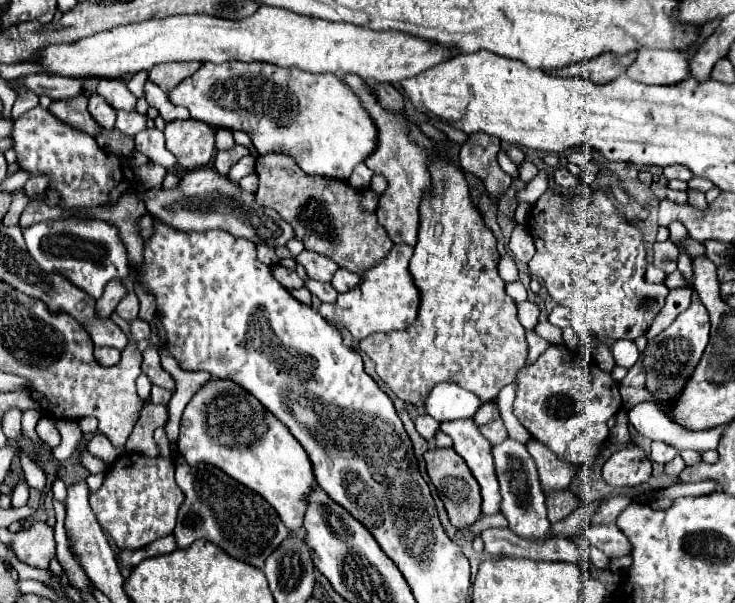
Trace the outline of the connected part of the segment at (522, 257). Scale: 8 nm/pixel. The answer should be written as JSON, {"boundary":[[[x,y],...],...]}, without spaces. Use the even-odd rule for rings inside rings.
{"boundary":[[[517,225],[513,229],[509,249],[511,249],[513,257],[521,263],[527,263],[535,255],[535,243],[533,243],[533,237],[531,237],[527,225]]]}

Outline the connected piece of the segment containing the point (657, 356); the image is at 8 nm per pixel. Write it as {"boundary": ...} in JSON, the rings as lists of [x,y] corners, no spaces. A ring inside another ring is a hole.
{"boundary":[[[691,303],[689,309],[679,313],[677,319],[661,335],[647,343],[647,349],[643,353],[643,365],[647,373],[647,389],[653,395],[653,403],[665,405],[667,399],[673,399],[681,391],[687,377],[699,363],[707,343],[709,343],[709,315],[703,303]]]}

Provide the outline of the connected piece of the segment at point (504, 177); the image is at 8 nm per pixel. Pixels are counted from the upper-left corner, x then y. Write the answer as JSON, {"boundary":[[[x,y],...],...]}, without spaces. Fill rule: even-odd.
{"boundary":[[[477,133],[477,135],[469,135],[469,141],[459,151],[461,169],[479,177],[485,183],[489,195],[495,197],[495,201],[499,193],[503,193],[513,181],[505,171],[501,171],[497,163],[499,145],[501,145],[499,139]]]}

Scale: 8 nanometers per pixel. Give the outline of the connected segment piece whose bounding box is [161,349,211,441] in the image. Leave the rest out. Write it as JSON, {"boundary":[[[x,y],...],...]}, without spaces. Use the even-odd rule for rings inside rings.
{"boundary":[[[167,349],[161,351],[161,361],[163,361],[163,369],[170,373],[171,377],[175,379],[175,385],[177,385],[177,391],[173,393],[173,397],[171,397],[169,405],[167,405],[167,409],[169,409],[169,421],[165,425],[167,437],[171,441],[177,441],[179,421],[181,421],[185,405],[189,403],[189,399],[201,387],[205,387],[205,383],[211,381],[211,375],[205,373],[205,371],[199,371],[199,373],[187,373],[187,371],[183,371],[177,361],[167,353]]]}

